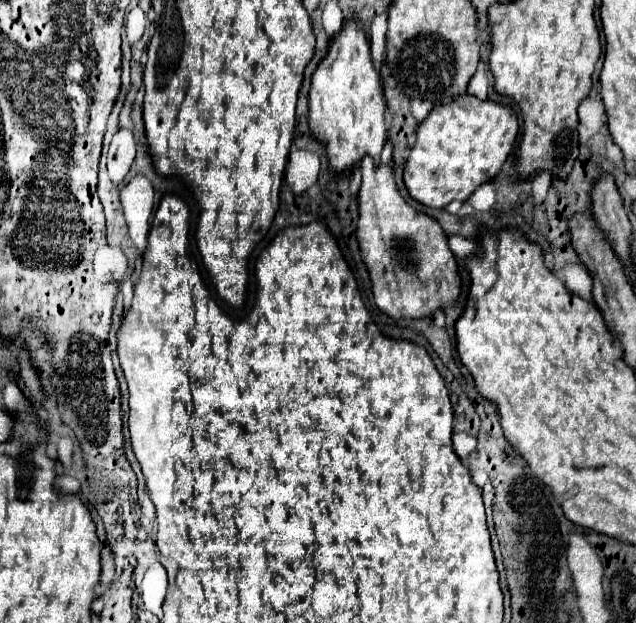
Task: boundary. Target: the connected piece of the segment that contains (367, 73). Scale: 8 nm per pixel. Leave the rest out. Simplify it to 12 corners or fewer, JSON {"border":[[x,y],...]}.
{"border":[[349,18],[313,72],[309,126],[333,170],[387,138],[367,32]]}

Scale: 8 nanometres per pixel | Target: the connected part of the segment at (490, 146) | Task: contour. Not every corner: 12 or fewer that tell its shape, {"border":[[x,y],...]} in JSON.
{"border":[[435,106],[405,164],[409,194],[445,208],[497,176],[511,106]]}

